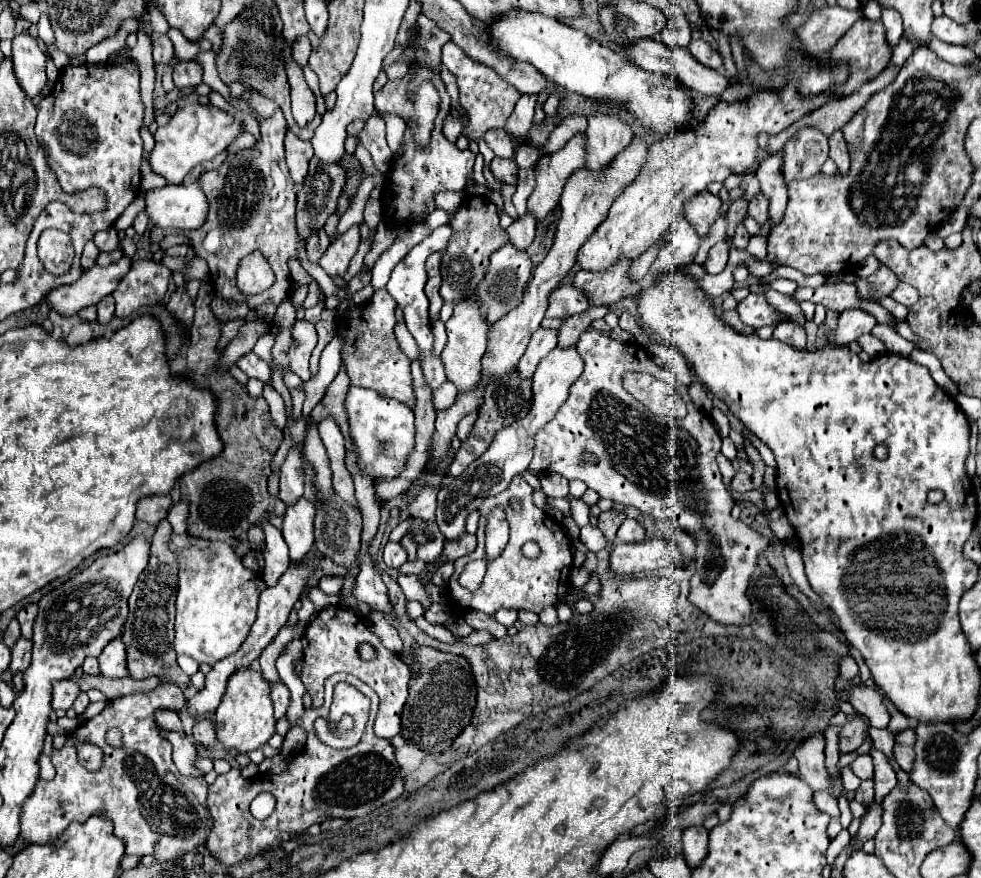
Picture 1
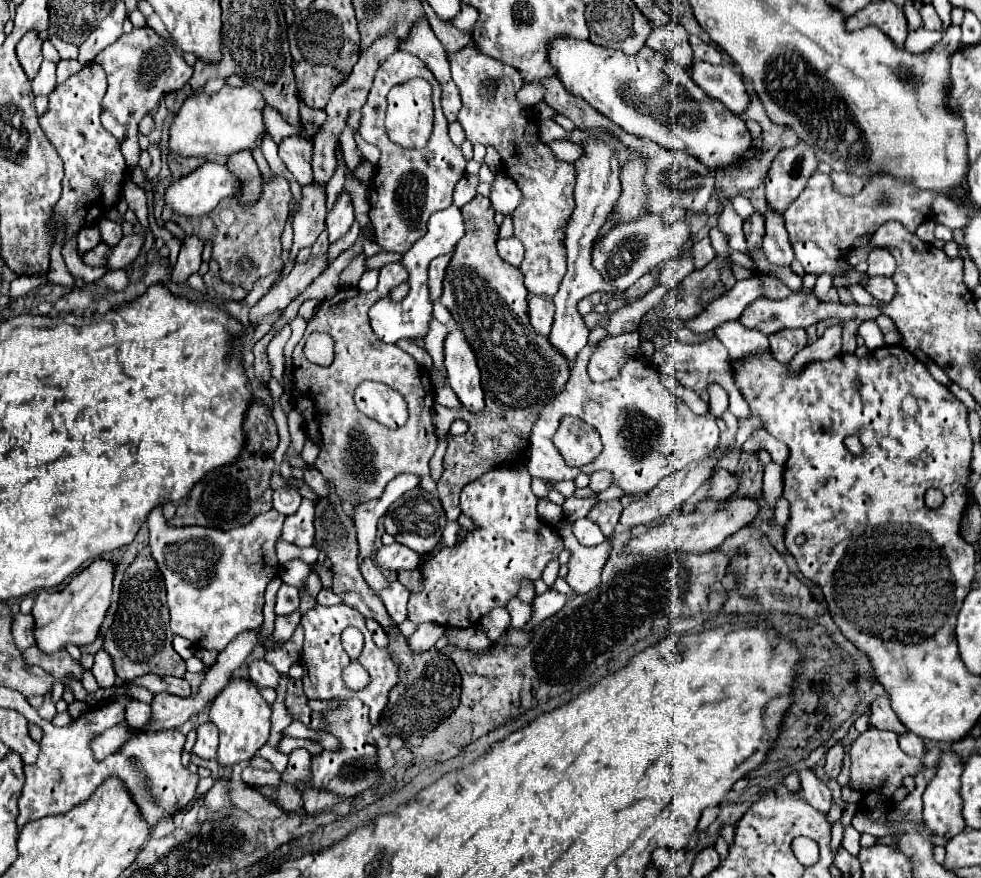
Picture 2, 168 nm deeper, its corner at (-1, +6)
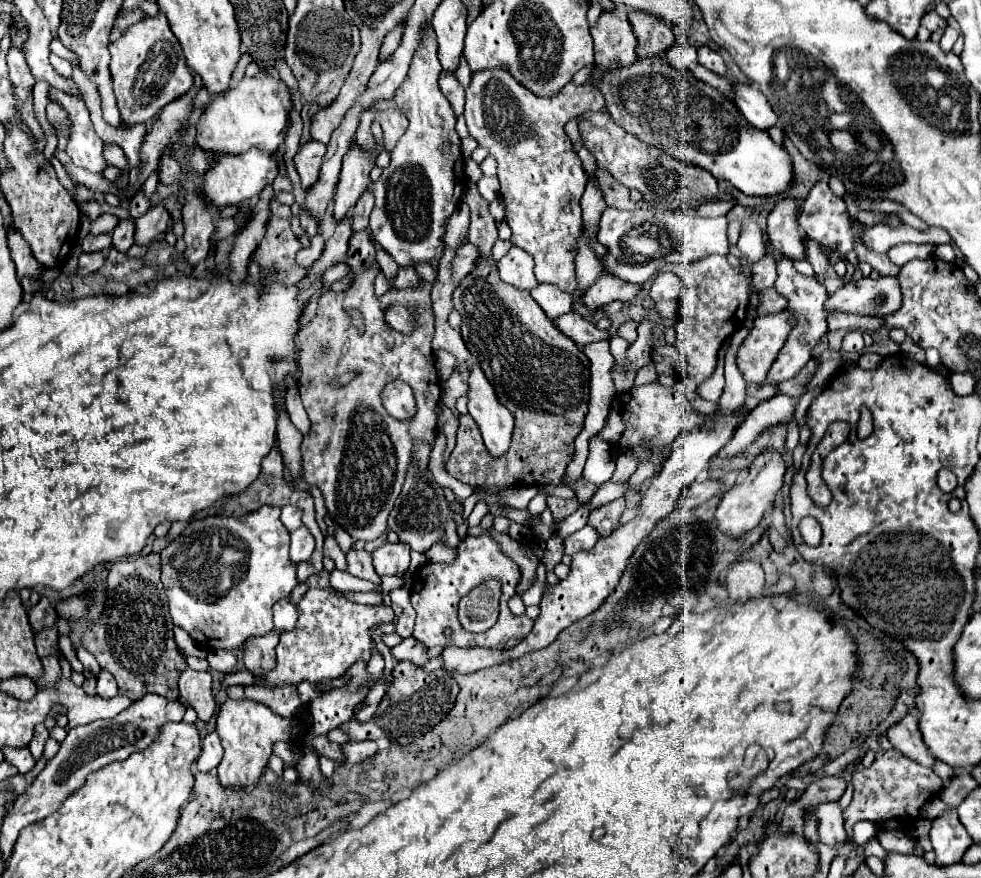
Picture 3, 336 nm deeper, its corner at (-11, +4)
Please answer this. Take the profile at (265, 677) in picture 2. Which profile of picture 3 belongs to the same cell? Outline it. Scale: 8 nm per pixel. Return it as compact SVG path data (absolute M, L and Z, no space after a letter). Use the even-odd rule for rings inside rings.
M270 632L260 638L250 638L246 642L244 664L250 672L254 672L254 676L268 674L268 670L272 670L276 666L276 656L274 656L276 644L278 644L276 632Z

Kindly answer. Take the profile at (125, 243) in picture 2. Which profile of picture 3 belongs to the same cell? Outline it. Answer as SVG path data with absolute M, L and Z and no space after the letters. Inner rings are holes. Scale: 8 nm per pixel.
M152 206L148 214L140 216L136 220L136 236L134 236L134 244L138 246L148 246L158 234L166 232L170 214L166 212L166 208L162 206Z

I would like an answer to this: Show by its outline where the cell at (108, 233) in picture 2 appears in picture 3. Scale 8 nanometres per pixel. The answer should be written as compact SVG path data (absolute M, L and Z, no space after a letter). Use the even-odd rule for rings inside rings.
M120 220L120 224L112 232L112 246L118 252L128 252L128 248L134 244L134 222L132 220Z

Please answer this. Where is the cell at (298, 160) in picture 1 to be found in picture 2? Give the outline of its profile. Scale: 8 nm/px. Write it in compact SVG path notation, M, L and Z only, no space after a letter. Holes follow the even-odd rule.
M288 136L280 142L278 150L282 162L292 172L296 182L310 184L312 178L312 142L302 136Z

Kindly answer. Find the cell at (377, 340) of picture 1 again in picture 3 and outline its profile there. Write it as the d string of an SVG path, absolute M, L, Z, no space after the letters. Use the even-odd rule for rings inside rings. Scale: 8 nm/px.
M377 263L370 264L368 272L358 272L354 276L352 286L346 292L328 292L320 298L320 306L316 312L316 318L304 326L296 338L300 344L300 370L302 376L298 380L300 396L304 402L304 408L308 412L308 418L312 422L312 430L308 436L304 436L302 442L302 472L304 480L308 484L316 484L326 500L328 514L336 524L340 524L352 538L356 540L376 540L386 532L386 520L388 514L394 506L394 500L398 498L402 486L404 486L404 476L408 468L412 466L412 444L414 440L422 440L430 448L434 446L434 438L438 434L438 424L436 424L436 406L440 404L440 378L436 372L434 355L430 342L434 338L434 326L432 326L432 310L430 310L430 290L432 284L422 280L420 286L408 286L404 290L392 288L390 294L376 296L372 280L381 271ZM388 304L412 304L420 306L418 312L418 322L422 322L410 336L404 336L390 326L382 322L382 308ZM348 306L358 310L364 318L364 332L360 332L354 324L352 318L348 316ZM342 328L342 330L340 330ZM320 346L326 348L326 354L320 356L318 350ZM346 372L354 372L354 378L348 384L340 384L340 376ZM390 380L402 380L414 390L414 398L418 404L418 412L412 420L408 422L398 422L388 416L380 402L380 392L386 382Z

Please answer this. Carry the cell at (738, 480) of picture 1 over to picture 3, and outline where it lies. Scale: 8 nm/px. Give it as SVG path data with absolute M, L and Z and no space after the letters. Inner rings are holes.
M704 480L704 482L692 482L680 496L680 504L678 508L684 508L684 510L692 510L694 506L700 506L704 504L706 500L710 500L712 496L720 494L722 484L720 480Z

